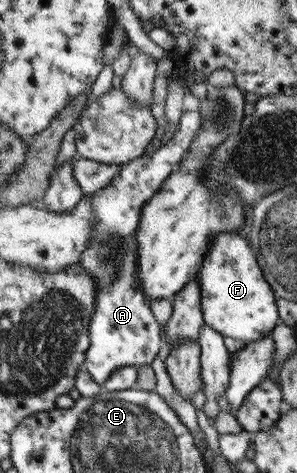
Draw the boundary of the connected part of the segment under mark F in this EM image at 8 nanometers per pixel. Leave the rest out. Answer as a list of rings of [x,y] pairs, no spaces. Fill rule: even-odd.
[[[219,232],[210,241],[196,276],[204,323],[224,337],[241,339],[245,344],[268,336],[277,323],[276,293],[271,291],[270,282],[263,277],[255,254],[243,235]]]

